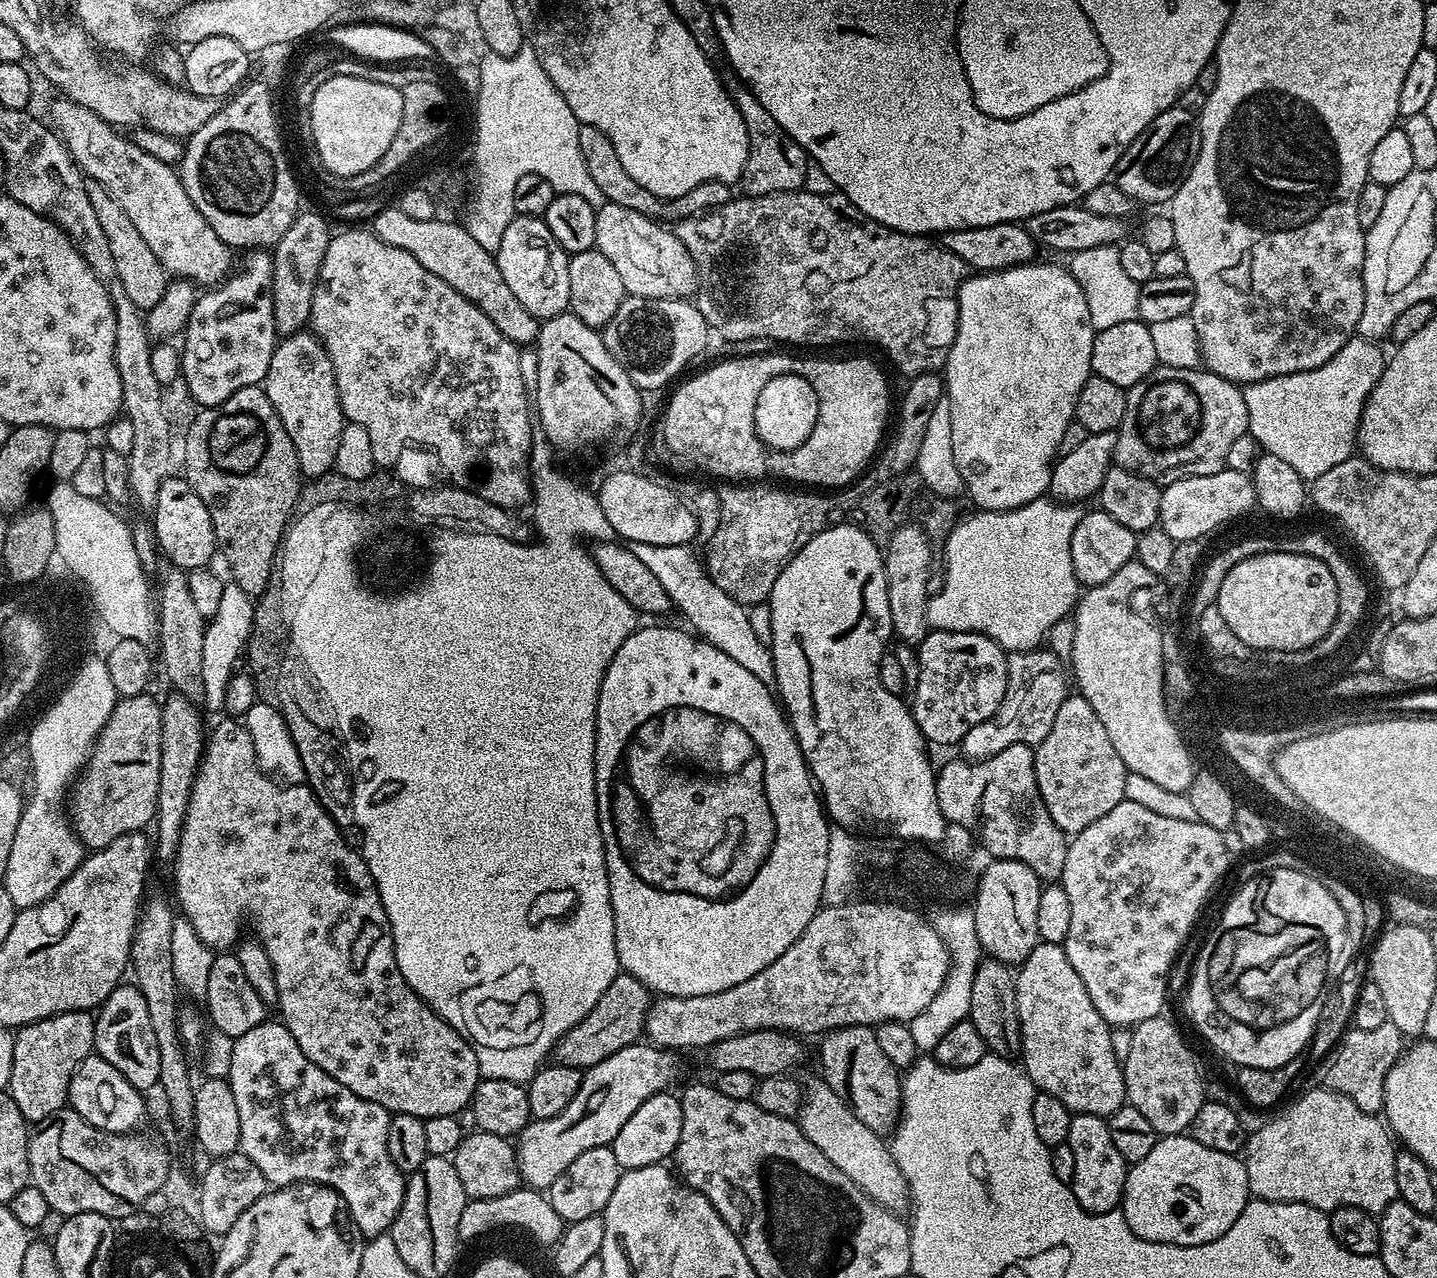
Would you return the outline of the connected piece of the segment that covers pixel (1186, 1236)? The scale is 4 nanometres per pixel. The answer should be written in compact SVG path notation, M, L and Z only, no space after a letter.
M1177 1134L1160 1136L1154 1150L1129 1167L1122 1208L1140 1239L1198 1246L1222 1238L1240 1220L1249 1199L1246 1166L1239 1155L1210 1150L1190 1134Z

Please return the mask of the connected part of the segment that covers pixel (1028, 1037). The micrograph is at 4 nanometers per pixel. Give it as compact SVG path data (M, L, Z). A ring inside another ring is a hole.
M1038 942L1023 964L1019 965L1015 978L1020 1047L1022 1057L1024 1056L1022 1067L1037 1089L1054 1094L1054 1098L1058 1098L1058 1102L1062 1102L1073 1114L1085 1112L1107 1118L1119 1108L1123 1108L1126 1103L1124 1070L1122 1061L1114 1054L1112 1028L1090 1000L1086 986L1082 986L1082 978L1078 978L1078 970L1070 966L1063 947Z

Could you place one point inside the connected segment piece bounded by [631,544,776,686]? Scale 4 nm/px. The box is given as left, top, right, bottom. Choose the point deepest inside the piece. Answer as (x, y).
(721, 620)

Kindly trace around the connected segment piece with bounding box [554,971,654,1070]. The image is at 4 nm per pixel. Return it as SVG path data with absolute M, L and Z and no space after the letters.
M621 971L614 982L610 982L606 994L598 998L594 1010L556 1041L555 1063L587 1070L610 1058L610 1054L618 1054L618 1050L637 1043L644 1032L644 1017L653 999L653 993L641 980Z

